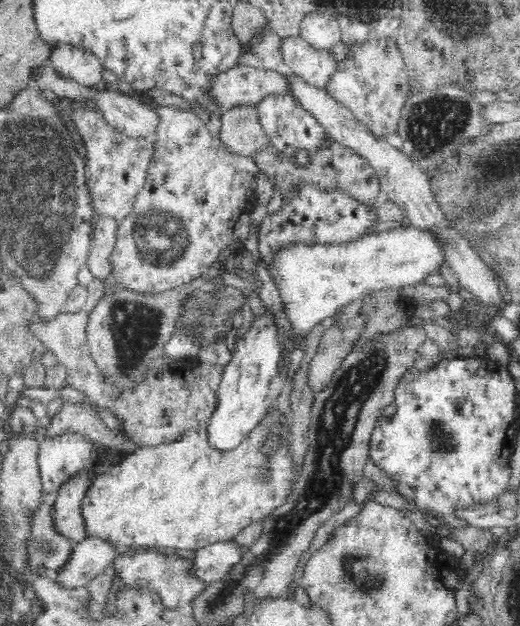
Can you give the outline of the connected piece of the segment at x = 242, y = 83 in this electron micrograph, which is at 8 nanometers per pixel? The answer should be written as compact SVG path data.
M237 65L223 71L213 79L210 89L222 109L238 104L258 104L265 97L289 91L286 69L266 70L248 65Z

